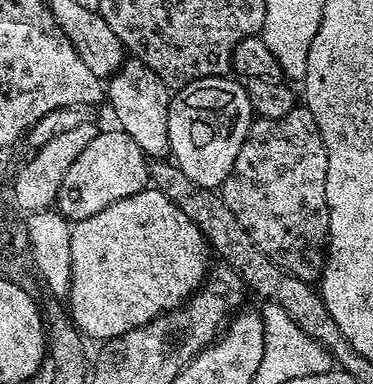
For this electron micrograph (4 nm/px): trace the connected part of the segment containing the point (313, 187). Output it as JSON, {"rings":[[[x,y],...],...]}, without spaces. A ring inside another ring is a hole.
{"rings":[[[299,105],[285,117],[275,119],[255,118],[248,129],[244,145],[232,165],[232,173],[223,181],[222,199],[236,213],[236,221],[244,225],[248,237],[274,262],[290,275],[308,284],[321,280],[322,264],[326,262],[326,249],[330,238],[330,210],[326,196],[328,153],[316,125],[316,117],[305,105]]]}

